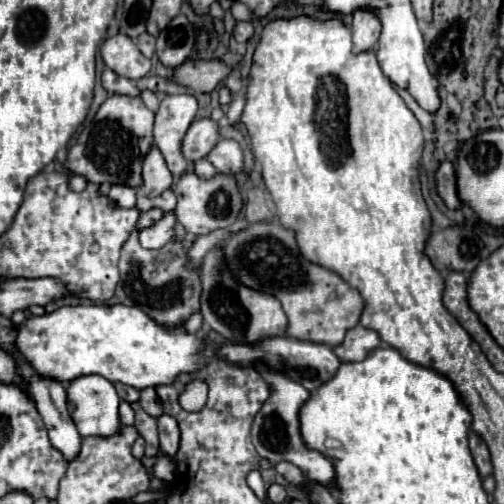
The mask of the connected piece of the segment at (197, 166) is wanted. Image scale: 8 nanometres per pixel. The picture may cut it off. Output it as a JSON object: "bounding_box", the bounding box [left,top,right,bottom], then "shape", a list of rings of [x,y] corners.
{"bounding_box":[194,158,218,178],"shape":[[[202,158],[202,160],[196,160],[194,162],[194,174],[196,176],[202,176],[202,178],[210,178],[210,176],[214,176],[218,170],[206,160],[206,158]]]}

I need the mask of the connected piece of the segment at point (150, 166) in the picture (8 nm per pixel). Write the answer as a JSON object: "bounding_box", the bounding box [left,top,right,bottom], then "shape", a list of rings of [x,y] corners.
{"bounding_box":[142,146,172,198],"shape":[[[156,146],[150,150],[150,156],[146,156],[146,160],[144,160],[142,176],[144,176],[142,192],[148,198],[156,198],[172,186],[172,174]]]}

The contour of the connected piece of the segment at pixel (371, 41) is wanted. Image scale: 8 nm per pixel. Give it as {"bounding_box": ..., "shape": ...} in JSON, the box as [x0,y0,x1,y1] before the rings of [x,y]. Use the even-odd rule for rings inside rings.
{"bounding_box":[352,12,380,54],"shape":[[[354,12],[354,20],[352,20],[354,54],[376,50],[378,36],[380,36],[380,24],[374,12]]]}

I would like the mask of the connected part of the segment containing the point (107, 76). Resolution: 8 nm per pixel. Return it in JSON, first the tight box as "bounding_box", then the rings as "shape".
{"bounding_box":[102,68,118,94],"shape":[[[104,68],[104,72],[102,72],[102,86],[104,86],[104,90],[108,94],[116,94],[116,88],[114,88],[116,80],[118,80],[118,76],[110,68]]]}

